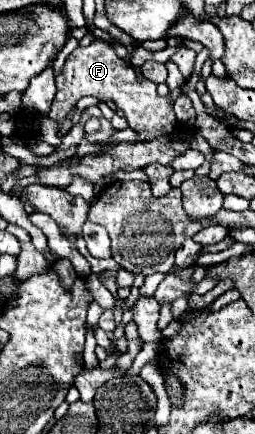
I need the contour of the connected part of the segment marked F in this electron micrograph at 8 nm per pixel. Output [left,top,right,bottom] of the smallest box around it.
[49,40,177,140]

